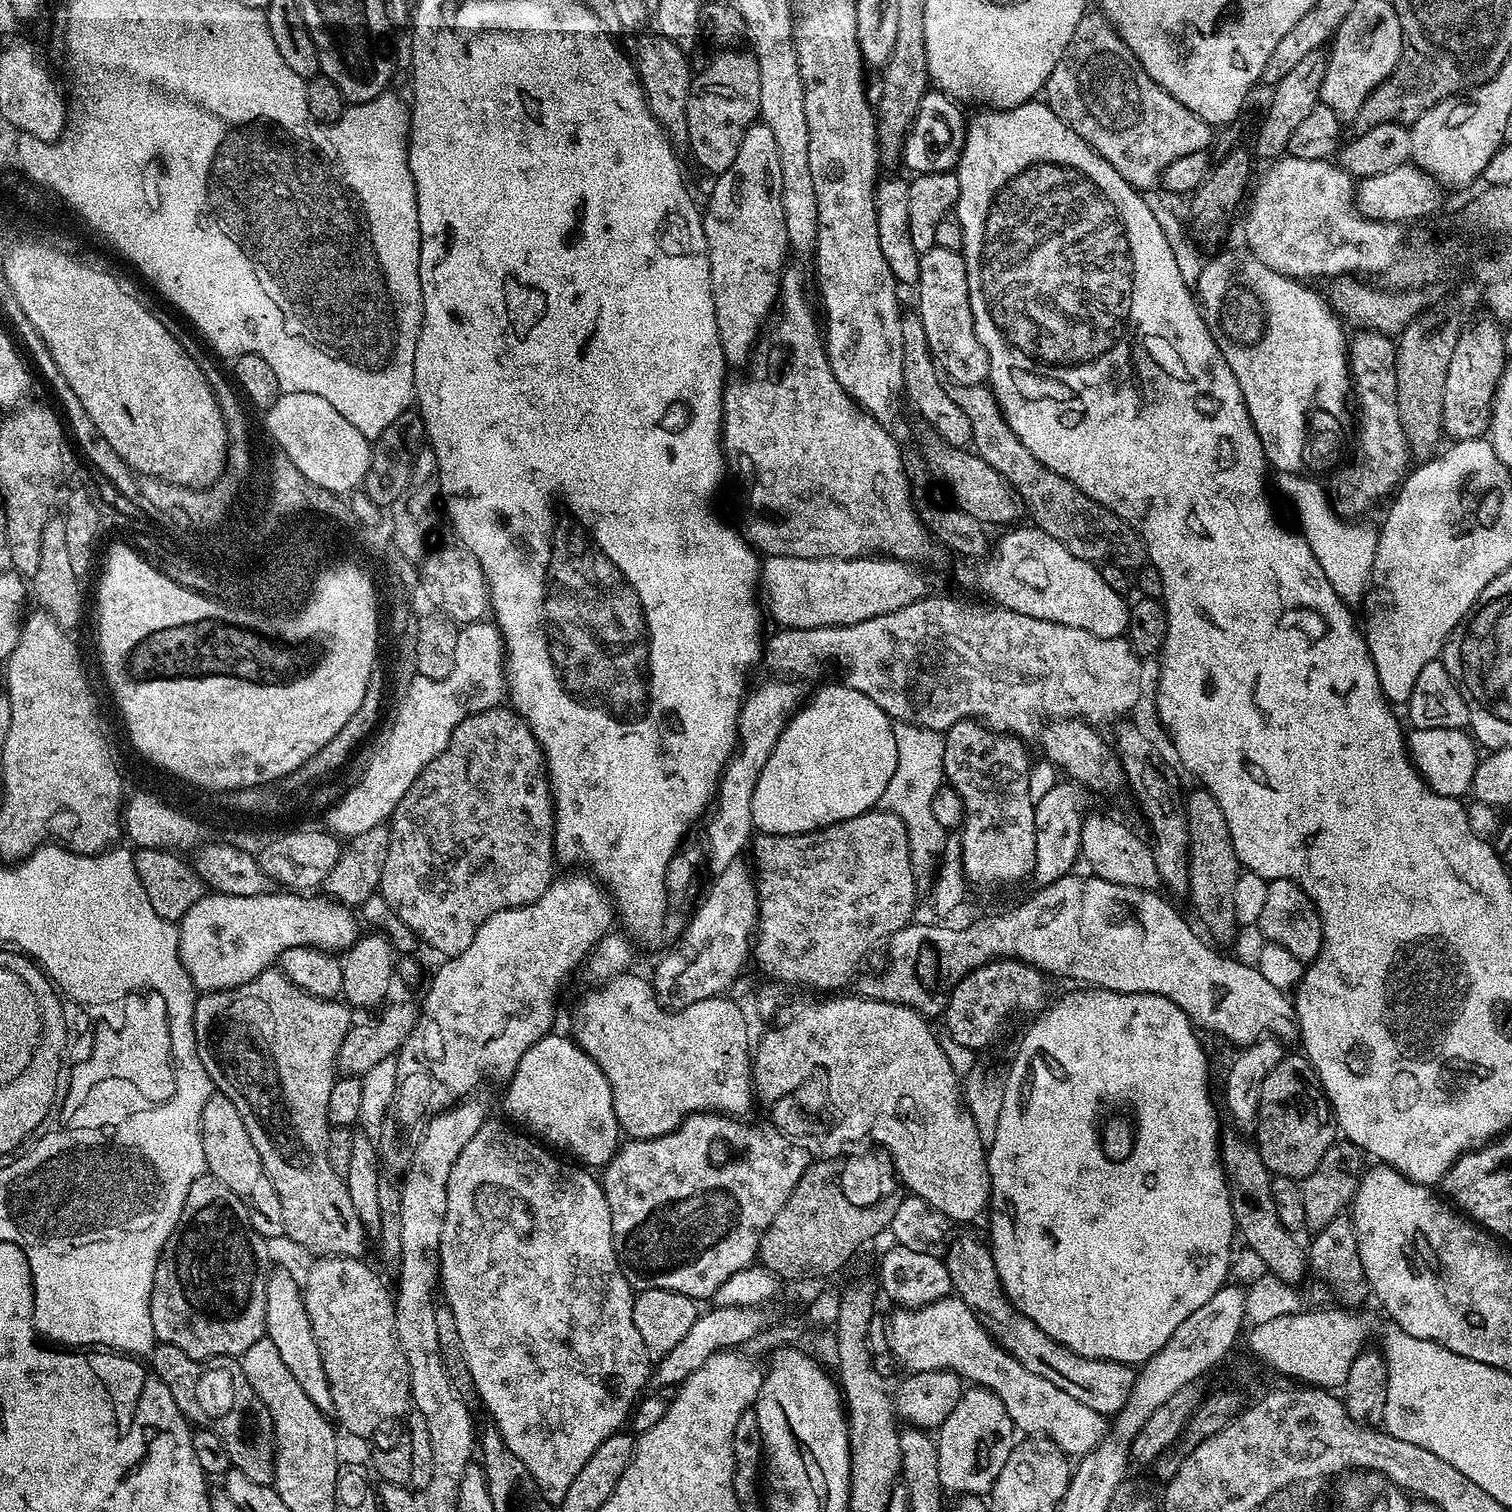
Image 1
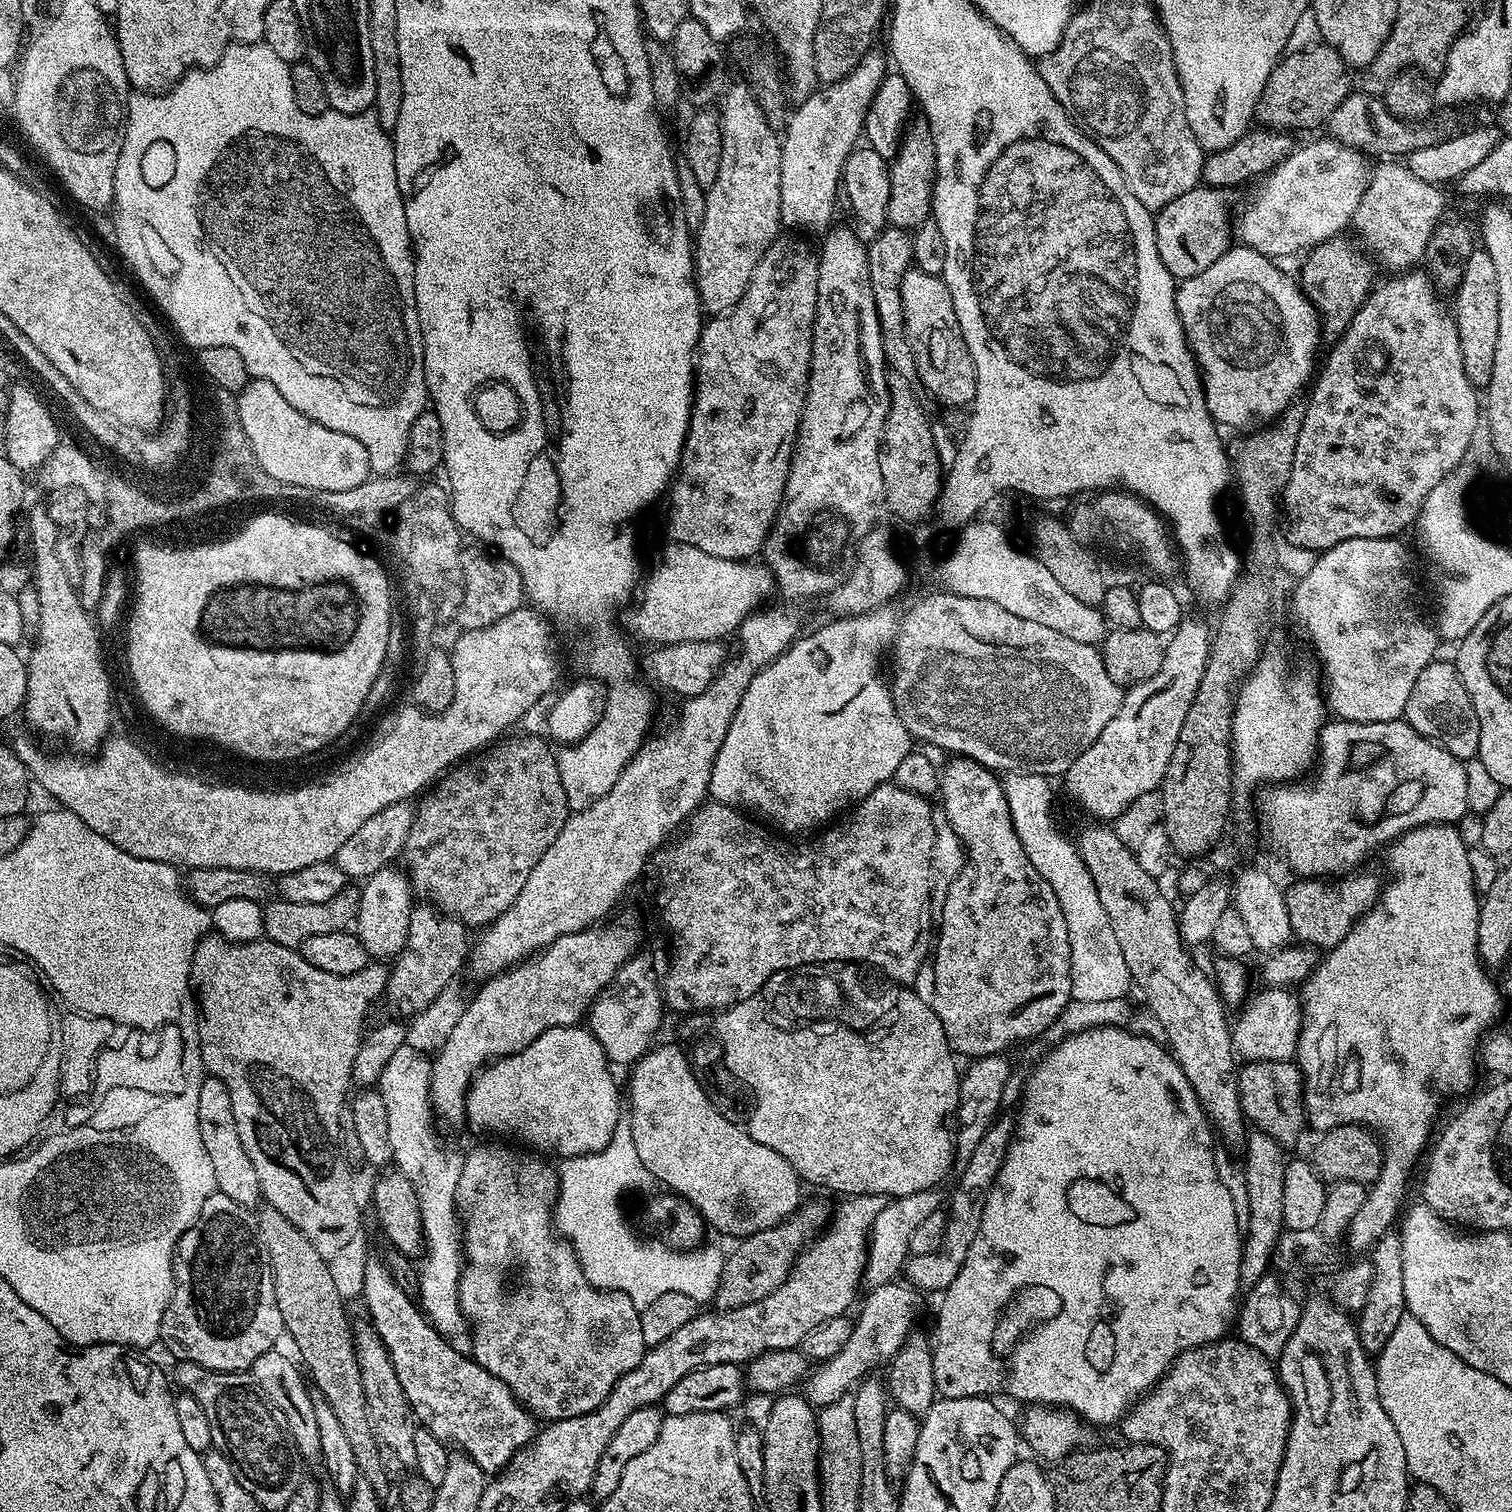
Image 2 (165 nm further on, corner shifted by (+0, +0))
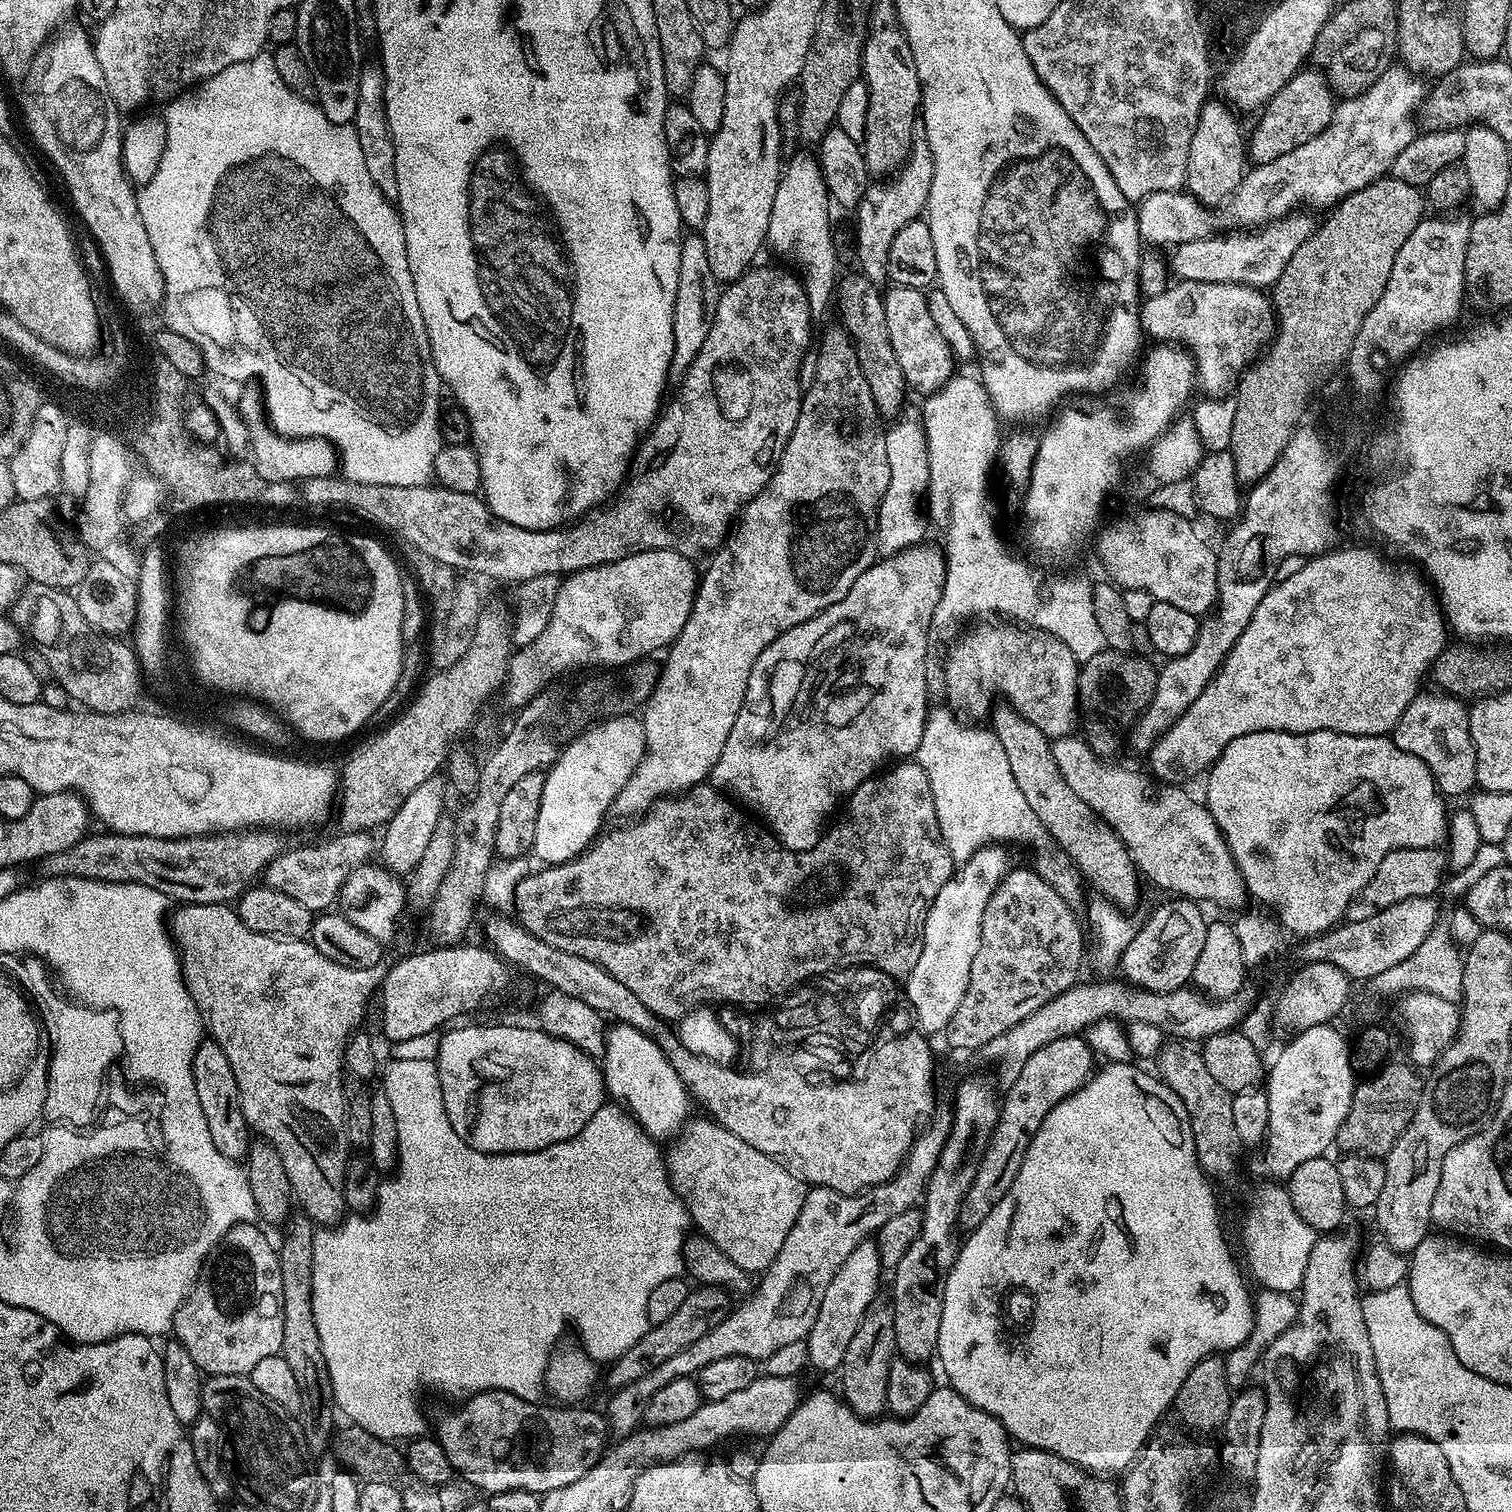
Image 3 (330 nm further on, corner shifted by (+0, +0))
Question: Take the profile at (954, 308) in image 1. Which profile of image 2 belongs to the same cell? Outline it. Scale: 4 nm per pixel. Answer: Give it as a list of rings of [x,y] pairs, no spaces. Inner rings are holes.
[[[912,266],[902,278],[901,294],[906,314],[906,338],[910,342],[910,350],[914,350],[919,383],[924,383],[925,390],[934,399],[952,408],[971,405],[976,396],[976,371],[943,275],[924,273]]]

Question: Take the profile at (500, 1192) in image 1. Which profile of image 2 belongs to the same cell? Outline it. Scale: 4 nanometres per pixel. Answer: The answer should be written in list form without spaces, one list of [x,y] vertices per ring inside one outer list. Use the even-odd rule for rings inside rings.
[[[492,1142],[496,1144],[484,1144],[482,1146],[476,1147],[468,1156],[465,1155],[463,1162],[460,1167],[458,1190],[456,1191],[456,1206],[459,1212],[459,1215],[462,1217],[462,1247],[464,1250],[465,1265],[460,1273],[460,1308],[464,1312],[465,1317],[469,1321],[472,1320],[476,1323],[476,1333],[472,1336],[472,1349],[470,1349],[471,1355],[475,1358],[483,1368],[490,1370],[490,1374],[494,1374],[494,1378],[498,1378],[502,1382],[506,1382],[506,1386],[510,1386],[510,1390],[515,1394],[520,1403],[532,1413],[533,1416],[539,1418],[544,1422],[551,1422],[554,1420],[565,1420],[566,1418],[578,1418],[582,1414],[586,1414],[594,1410],[595,1408],[600,1408],[604,1404],[605,1398],[610,1394],[610,1390],[618,1381],[623,1378],[626,1374],[630,1374],[630,1370],[634,1370],[642,1362],[644,1353],[646,1351],[646,1345],[644,1339],[642,1338],[642,1322],[640,1321],[641,1309],[634,1306],[634,1302],[630,1302],[630,1298],[625,1292],[605,1292],[603,1288],[595,1288],[587,1278],[584,1277],[584,1271],[582,1266],[578,1262],[576,1257],[576,1252],[572,1249],[572,1245],[564,1239],[563,1236],[559,1235],[554,1227],[554,1209],[556,1207],[556,1196],[560,1193],[560,1178],[559,1171],[553,1166],[553,1168],[546,1164],[547,1161],[544,1161],[541,1157],[532,1155],[531,1153],[525,1152],[526,1154],[508,1146],[504,1146],[502,1142]],[[512,1267],[520,1268],[520,1288],[516,1288],[513,1292],[507,1292],[504,1289],[504,1283],[508,1280],[508,1271]]]

